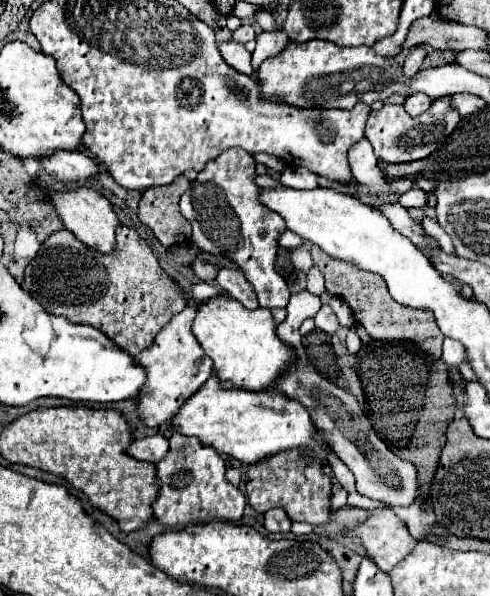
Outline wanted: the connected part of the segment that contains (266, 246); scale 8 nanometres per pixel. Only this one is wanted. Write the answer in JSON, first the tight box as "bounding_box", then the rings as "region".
{"bounding_box":[181,149,291,309],"region":[[[241,149],[223,151],[217,159],[213,159],[213,163],[209,163],[209,167],[205,167],[205,171],[201,171],[197,175],[197,179],[191,183],[191,187],[183,193],[181,213],[193,225],[191,241],[201,251],[207,251],[211,255],[223,255],[229,261],[233,261],[243,271],[245,279],[251,283],[261,307],[267,307],[267,309],[285,307],[291,293],[287,289],[285,279],[277,273],[275,263],[277,263],[277,251],[279,251],[279,237],[287,227],[285,227],[285,221],[281,219],[281,215],[273,213],[269,207],[265,207],[259,201],[261,187],[255,183],[255,177],[257,177],[257,173],[255,173],[253,155],[249,155],[247,151],[241,151]]]}

